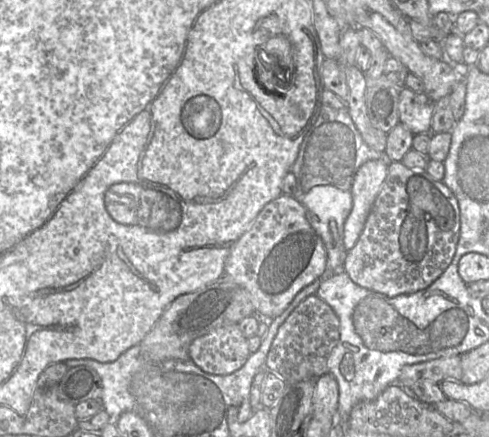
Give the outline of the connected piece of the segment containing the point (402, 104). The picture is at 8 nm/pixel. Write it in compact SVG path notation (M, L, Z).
M404 88L399 96L399 123L414 135L432 134L431 122L435 102L421 92Z

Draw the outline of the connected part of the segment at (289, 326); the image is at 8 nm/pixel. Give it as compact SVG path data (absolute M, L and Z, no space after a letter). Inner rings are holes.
M316 295L306 297L280 325L267 353L264 369L294 385L328 374L327 361L339 341L340 322L333 309Z

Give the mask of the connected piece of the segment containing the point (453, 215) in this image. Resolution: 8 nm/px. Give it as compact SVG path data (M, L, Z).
M430 160L426 169L423 170L411 170L401 162L391 162L388 164L386 178L367 216L363 230L355 245L350 250L348 250L343 264L343 272L345 272L355 284L365 289L379 292L388 297L403 294L413 294L429 287L448 268L453 260L459 240L460 209L457 198L455 197L453 192L442 182L444 172L444 164L435 160Z

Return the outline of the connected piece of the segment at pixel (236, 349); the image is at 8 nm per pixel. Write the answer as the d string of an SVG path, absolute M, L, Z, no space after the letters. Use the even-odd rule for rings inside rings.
M235 324L215 328L189 346L190 360L204 372L214 375L234 373L251 354L248 338Z

